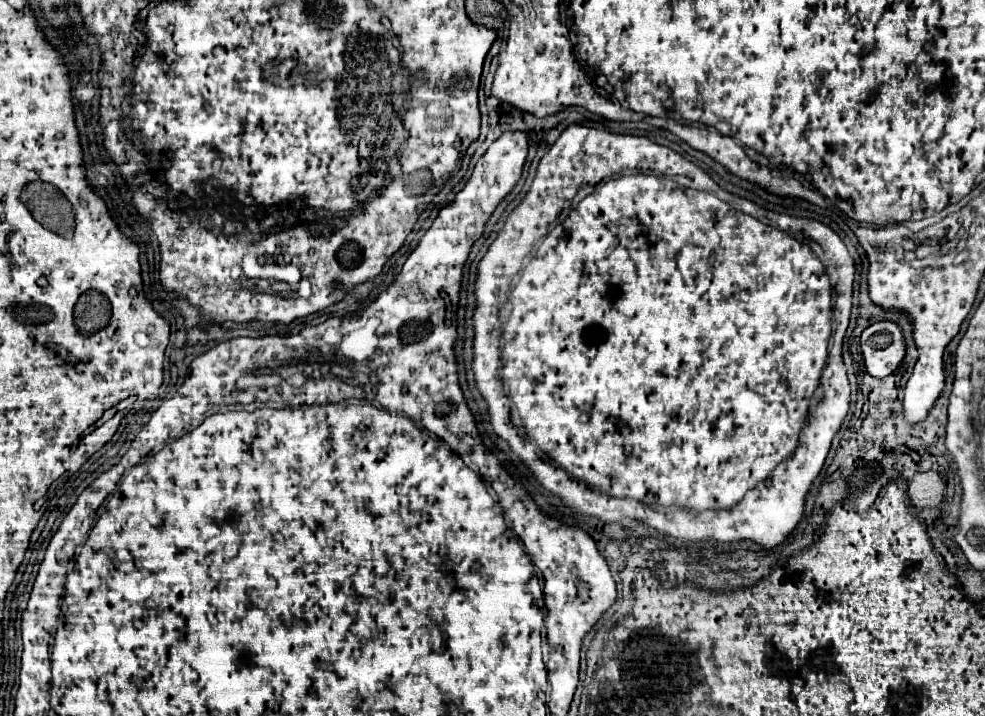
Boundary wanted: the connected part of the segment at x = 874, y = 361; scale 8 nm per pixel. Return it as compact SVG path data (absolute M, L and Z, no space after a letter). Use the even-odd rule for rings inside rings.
M891 320L873 322L861 334L861 352L865 368L875 378L885 378L905 358L905 340L899 324Z

